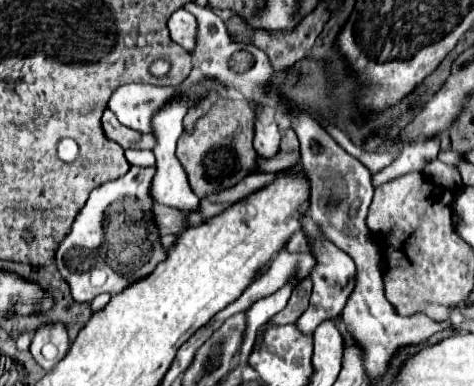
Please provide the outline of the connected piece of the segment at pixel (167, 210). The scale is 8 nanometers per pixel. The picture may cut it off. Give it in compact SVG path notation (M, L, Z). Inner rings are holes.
M157 205L155 209L155 219L157 219L157 225L161 227L161 233L167 235L181 235L189 223L185 221L185 211L179 211L179 209L173 209L169 205Z

